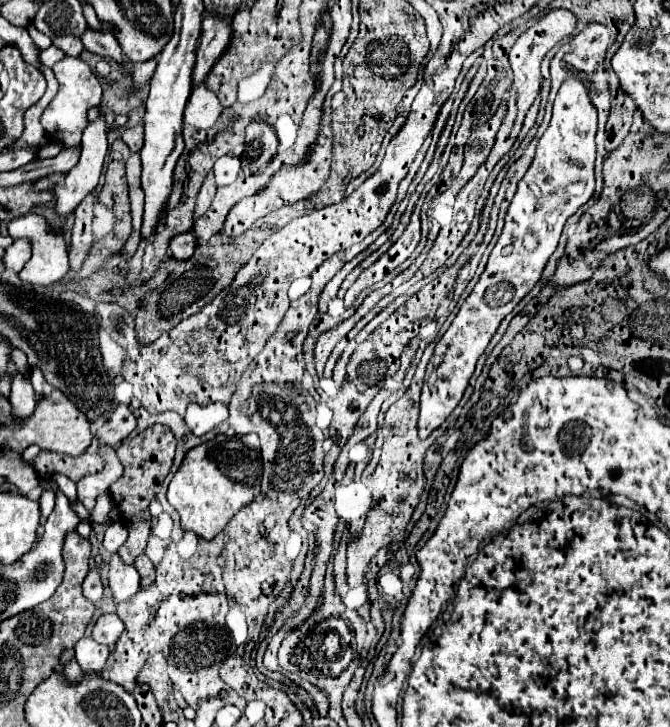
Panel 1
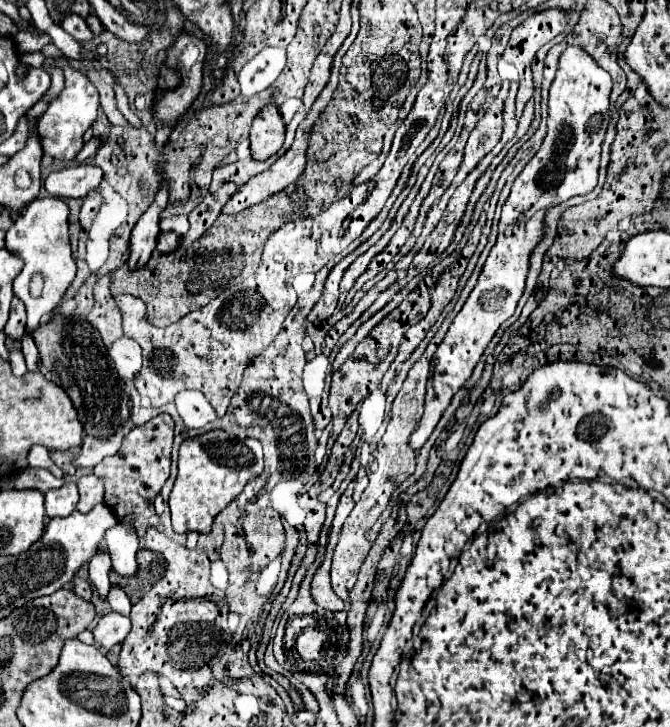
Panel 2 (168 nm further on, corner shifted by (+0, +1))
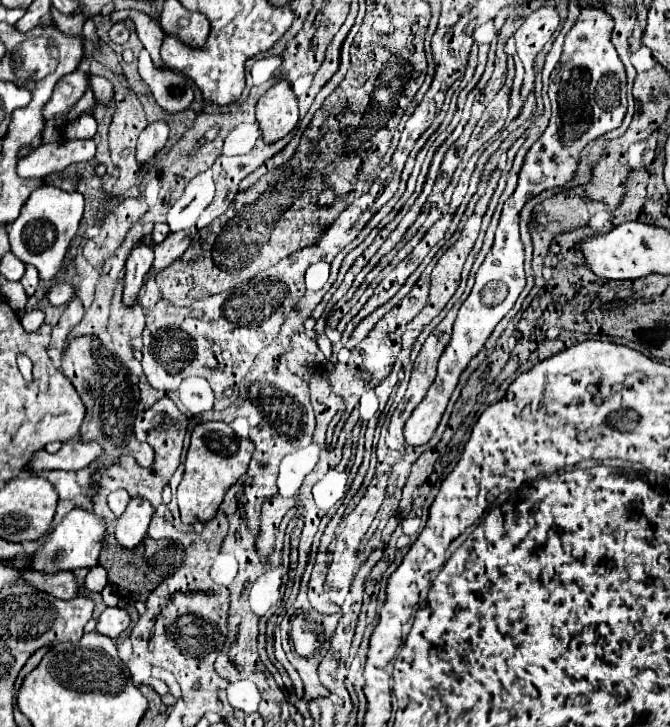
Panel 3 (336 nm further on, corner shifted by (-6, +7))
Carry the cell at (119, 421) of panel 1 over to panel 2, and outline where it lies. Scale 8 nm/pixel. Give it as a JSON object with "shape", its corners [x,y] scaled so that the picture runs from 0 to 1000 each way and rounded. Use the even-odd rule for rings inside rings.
{"shape":[[[178,586],[166,600],[160,602],[142,602],[142,600],[127,600],[121,611],[121,622],[112,630],[112,638],[127,641],[127,644],[142,644],[154,630],[169,627],[184,605],[184,586]]]}

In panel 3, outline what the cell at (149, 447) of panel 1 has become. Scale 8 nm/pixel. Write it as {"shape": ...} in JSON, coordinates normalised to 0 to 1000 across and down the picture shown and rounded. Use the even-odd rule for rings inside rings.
{"shape":[[[255,547],[234,550],[222,564],[207,569],[207,578],[201,580],[201,600],[207,608],[225,608],[225,613],[231,619],[231,638],[225,644],[210,644],[199,630],[184,630],[175,638],[169,638],[166,644],[160,644],[160,649],[154,652],[151,671],[157,671],[157,674],[187,671],[193,677],[193,682],[199,682],[199,685],[213,682],[228,693],[228,699],[234,699],[240,693],[240,677],[243,677],[246,666],[252,663],[252,657],[258,655],[258,649],[264,646],[264,641],[270,635],[270,619],[273,619],[273,602],[279,594],[279,583],[282,583],[279,572],[261,558],[261,553]]]}

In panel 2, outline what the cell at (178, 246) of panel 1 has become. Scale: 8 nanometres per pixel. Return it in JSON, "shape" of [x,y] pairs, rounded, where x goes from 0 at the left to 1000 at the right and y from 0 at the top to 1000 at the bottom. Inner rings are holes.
{"shape":[[[246,319],[246,322],[237,322],[237,327],[234,327],[234,341],[243,349],[261,347],[267,341],[267,336],[270,336],[270,325],[261,319]]]}

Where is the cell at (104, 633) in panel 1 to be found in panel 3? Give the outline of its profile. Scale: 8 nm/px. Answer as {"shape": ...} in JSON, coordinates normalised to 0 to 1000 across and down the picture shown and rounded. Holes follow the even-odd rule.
{"shape":[[[157,836],[145,853],[145,869],[163,878],[175,878],[193,861],[193,845],[184,836]]]}

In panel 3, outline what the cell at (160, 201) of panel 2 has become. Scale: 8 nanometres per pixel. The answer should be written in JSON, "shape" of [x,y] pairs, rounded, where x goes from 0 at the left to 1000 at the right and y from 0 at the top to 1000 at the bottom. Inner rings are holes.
{"shape":[[[207,333],[190,355],[187,363],[187,382],[184,382],[184,418],[199,421],[204,415],[204,404],[216,391],[216,380],[222,377],[228,363],[228,341],[225,336]]]}

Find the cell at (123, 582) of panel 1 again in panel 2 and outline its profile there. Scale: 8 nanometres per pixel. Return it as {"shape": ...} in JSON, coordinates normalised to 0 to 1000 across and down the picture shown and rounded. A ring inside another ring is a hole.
{"shape":[[[178,718],[172,726],[163,726],[157,735],[157,751],[163,754],[166,762],[169,787],[175,787],[184,795],[204,790],[201,762],[204,762],[207,740],[196,724]]]}

